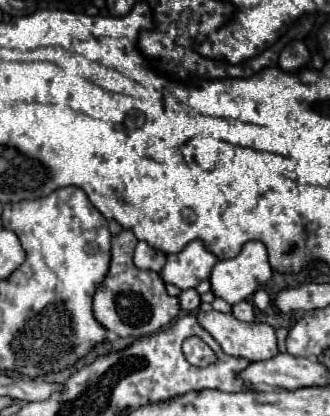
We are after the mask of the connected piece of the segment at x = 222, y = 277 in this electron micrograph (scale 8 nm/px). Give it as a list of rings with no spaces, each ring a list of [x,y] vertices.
[[[247,242],[235,258],[219,260],[211,272],[211,290],[229,304],[253,296],[273,276],[267,248],[261,242]]]

